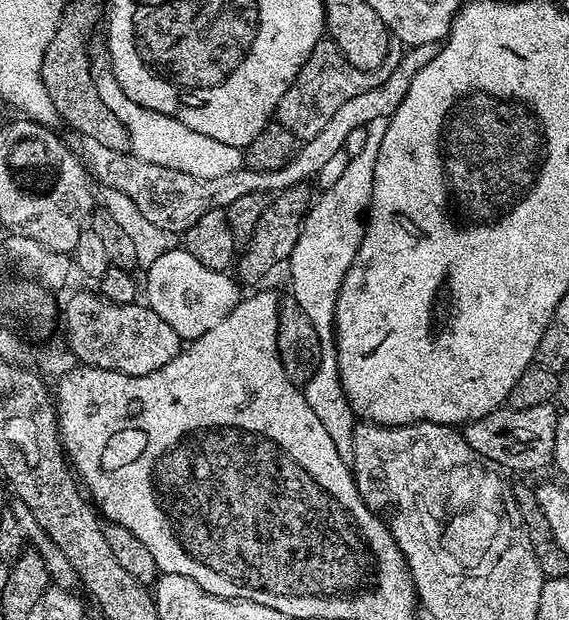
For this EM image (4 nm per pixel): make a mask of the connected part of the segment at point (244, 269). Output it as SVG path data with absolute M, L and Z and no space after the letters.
M306 182L295 184L278 192L268 202L265 213L261 213L261 221L257 221L257 229L253 229L253 237L242 248L237 259L240 284L255 283L263 279L278 263L286 264L293 253L293 245L297 245L297 237L303 228L303 221L313 206L313 194Z

